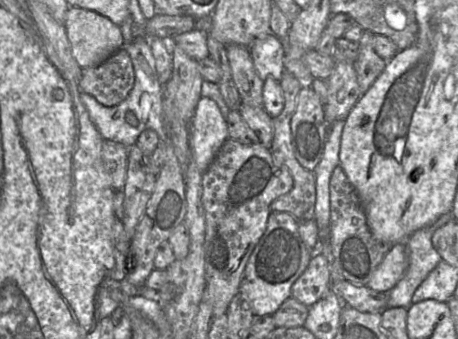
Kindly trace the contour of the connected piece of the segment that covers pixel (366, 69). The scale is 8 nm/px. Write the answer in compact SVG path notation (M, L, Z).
M364 31L359 41L358 57L354 62L357 81L362 94L365 94L385 69L387 62L374 50L375 34Z

